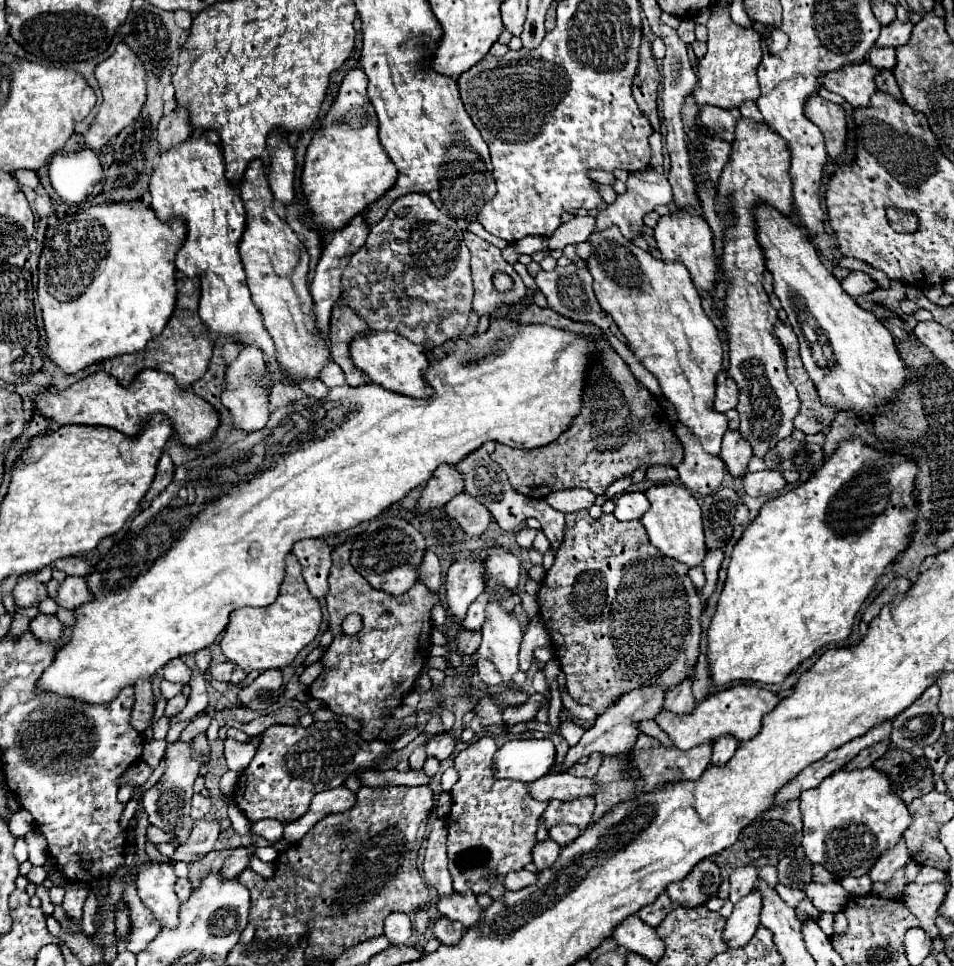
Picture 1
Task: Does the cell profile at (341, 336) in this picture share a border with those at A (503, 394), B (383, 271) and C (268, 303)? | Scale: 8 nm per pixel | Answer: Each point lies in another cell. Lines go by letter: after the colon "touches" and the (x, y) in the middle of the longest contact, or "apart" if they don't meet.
A: touches (356, 386)
B: touches (356, 313)
C: touches (328, 349)

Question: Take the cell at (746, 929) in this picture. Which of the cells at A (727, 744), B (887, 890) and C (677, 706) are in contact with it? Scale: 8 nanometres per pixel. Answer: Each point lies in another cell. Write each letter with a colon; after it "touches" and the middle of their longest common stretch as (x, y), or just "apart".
A: apart
B: apart
C: apart

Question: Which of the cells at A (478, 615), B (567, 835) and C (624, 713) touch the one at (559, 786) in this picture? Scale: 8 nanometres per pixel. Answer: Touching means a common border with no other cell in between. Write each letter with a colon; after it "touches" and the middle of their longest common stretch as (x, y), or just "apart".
A: apart
B: apart
C: touches (561, 771)

